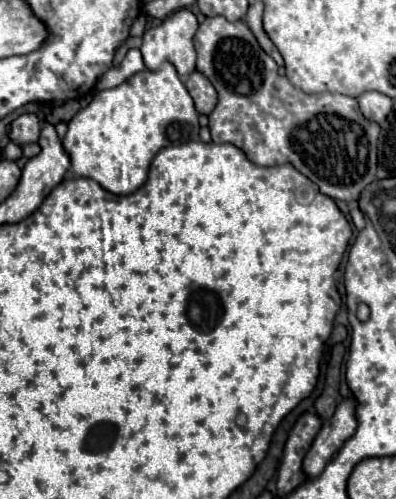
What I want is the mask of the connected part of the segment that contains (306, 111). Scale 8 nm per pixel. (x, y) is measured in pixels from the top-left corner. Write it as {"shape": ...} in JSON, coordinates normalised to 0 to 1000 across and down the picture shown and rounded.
{"shape":[[[566,32],[520,36],[490,68],[500,104],[495,136],[535,164],[551,184],[551,208],[525,232],[535,285],[581,285],[616,301],[631,325],[652,333],[742,329],[753,345],[803,369],[808,385],[843,401],[904,401],[929,365],[949,357],[949,289],[960,253],[929,244],[904,216],[904,200],[869,188],[773,188],[732,168],[722,152],[702,148],[702,128],[657,96],[631,56],[601,40],[576,44]]]}

